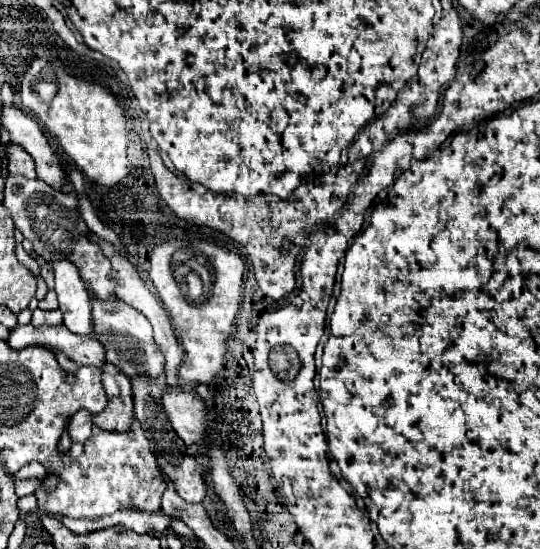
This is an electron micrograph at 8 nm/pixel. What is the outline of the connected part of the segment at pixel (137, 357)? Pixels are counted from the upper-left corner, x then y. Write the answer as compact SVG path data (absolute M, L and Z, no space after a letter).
M90 293L90 307L94 315L94 335L104 345L108 363L116 365L128 377L134 375L158 377L164 371L164 355L154 343L150 321L140 311L122 303L120 299L114 299L114 307L110 307L110 303L102 303L92 293Z

